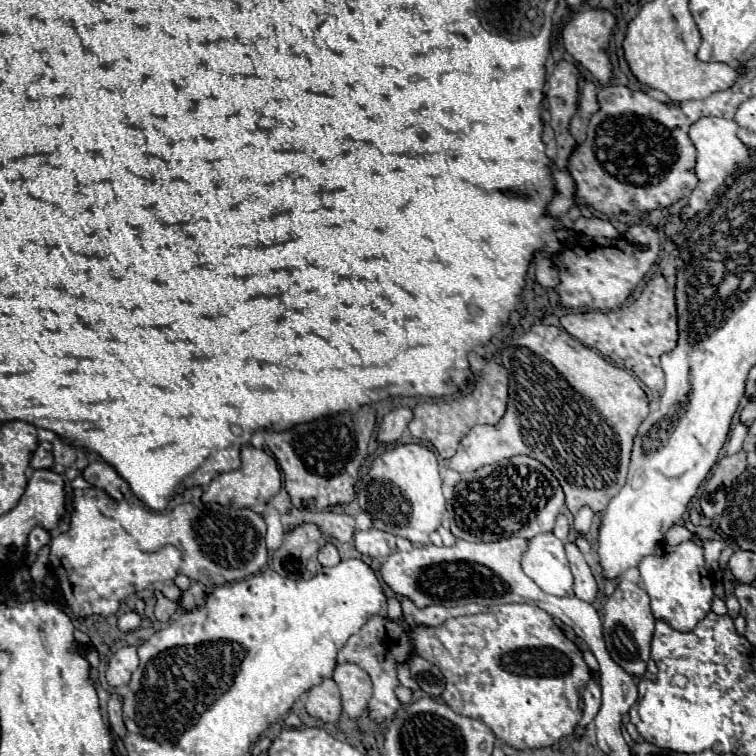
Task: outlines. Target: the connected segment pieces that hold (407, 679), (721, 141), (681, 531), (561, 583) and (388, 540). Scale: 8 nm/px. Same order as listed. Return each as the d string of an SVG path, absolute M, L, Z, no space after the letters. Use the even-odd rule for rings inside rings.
M400 664L400 668L398 668L398 680L400 680L402 686L410 688L412 692L418 692L418 690L420 690L420 686L416 684L416 680L414 680L414 678L410 676L410 672L408 672L408 664Z
M700 118L696 124L692 124L690 128L690 136L694 140L694 146L698 150L698 158L696 158L696 176L698 176L698 186L694 188L694 192L688 198L688 204L680 210L680 220L682 222L690 222L700 210L708 208L708 202L712 200L712 196L716 194L716 190L730 178L736 174L738 164L742 164L744 160L748 160L748 150L744 148L744 144L738 140L736 136L736 122L732 120L724 120L724 118Z
M672 526L668 530L668 536L666 536L668 544L680 544L684 540L692 540L692 532L686 526Z
M542 532L528 540L522 554L522 570L548 594L574 596L564 544L552 532Z
M376 528L358 530L354 534L354 546L360 554L370 558L385 558L396 550L396 536L390 532L380 532Z

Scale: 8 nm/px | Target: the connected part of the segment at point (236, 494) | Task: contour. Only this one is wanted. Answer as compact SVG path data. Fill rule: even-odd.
M246 444L242 446L242 452L240 452L240 460L242 460L242 466L236 470L230 470L230 472L224 472L224 474L218 474L208 490L202 494L202 502L208 504L208 502L218 502L218 504L224 504L224 506L232 506L232 508L242 508L242 506L256 506L258 502L262 500L270 500L278 494L280 486L282 486L282 476L280 476L280 468L276 464L276 460L266 454L262 448L254 448L252 444Z

